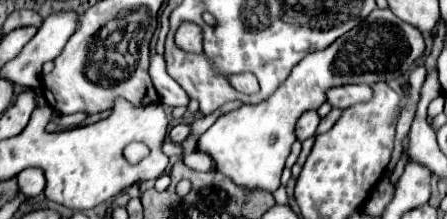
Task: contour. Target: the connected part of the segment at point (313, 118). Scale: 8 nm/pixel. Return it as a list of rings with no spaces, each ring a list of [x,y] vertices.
[[[315,110],[305,112],[305,114],[299,118],[299,122],[297,122],[297,130],[295,130],[297,140],[301,140],[301,142],[303,142],[303,140],[307,140],[307,138],[315,136],[319,122],[321,122],[321,118],[319,118],[319,114],[317,114]]]

